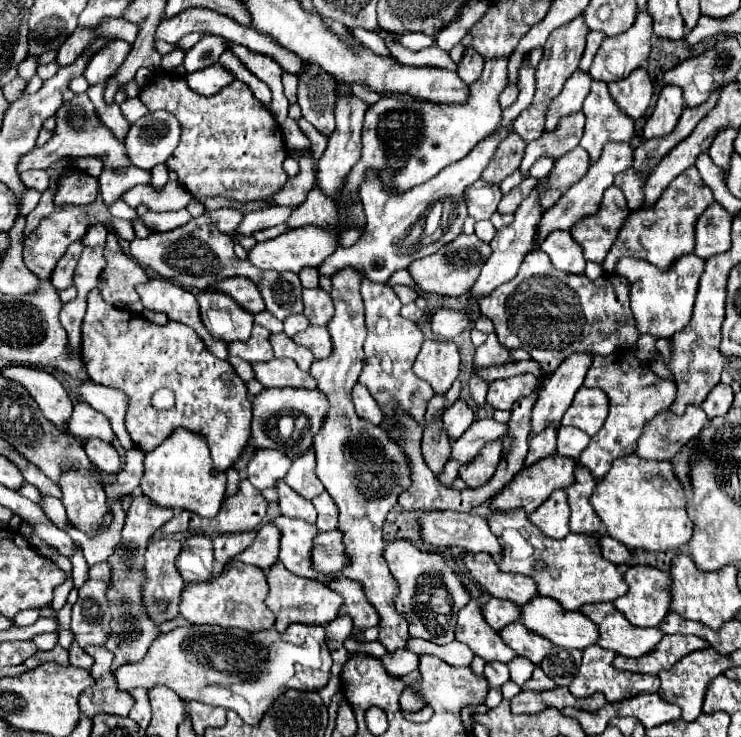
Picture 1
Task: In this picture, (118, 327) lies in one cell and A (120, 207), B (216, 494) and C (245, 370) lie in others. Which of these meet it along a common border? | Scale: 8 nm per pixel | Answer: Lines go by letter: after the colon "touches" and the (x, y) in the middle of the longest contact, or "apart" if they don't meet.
A: apart
B: touches (196, 434)
C: touches (235, 371)

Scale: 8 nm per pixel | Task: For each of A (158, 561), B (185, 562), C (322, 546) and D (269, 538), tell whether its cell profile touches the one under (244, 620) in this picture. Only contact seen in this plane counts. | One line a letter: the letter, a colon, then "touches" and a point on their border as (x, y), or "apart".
A: touches (180, 599)
B: touches (202, 582)
C: apart
D: touches (249, 564)

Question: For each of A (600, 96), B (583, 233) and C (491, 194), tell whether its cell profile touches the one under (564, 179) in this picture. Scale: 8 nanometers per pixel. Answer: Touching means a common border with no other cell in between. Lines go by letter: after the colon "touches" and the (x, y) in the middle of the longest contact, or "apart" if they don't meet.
A: touches (586, 151)
B: apart
C: apart

